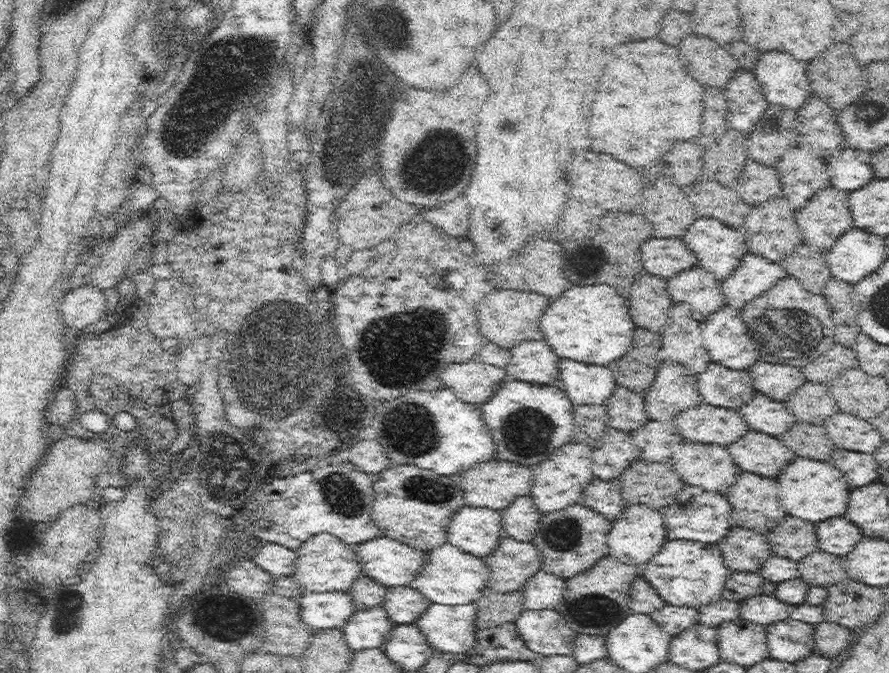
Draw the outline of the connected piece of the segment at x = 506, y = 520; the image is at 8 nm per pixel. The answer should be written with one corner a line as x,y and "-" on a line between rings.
530,496
518,498
514,504
501,511
505,535
520,542
532,543
536,530
540,528
542,516
542,513
534,508
532,500

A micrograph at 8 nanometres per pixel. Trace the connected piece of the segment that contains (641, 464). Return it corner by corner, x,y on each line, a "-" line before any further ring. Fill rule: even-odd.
634,461
622,476
622,490
627,505
668,508
684,486
672,466
656,462

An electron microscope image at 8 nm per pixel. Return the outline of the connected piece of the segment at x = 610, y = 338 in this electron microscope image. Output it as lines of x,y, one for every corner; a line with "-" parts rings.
606,284
573,286
552,299
542,317
543,338
563,360
598,366
613,366
632,350
634,328
628,301
614,287

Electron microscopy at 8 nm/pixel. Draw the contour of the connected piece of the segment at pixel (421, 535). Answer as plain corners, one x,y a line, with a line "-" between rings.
392,465
373,479
375,500
372,519
384,531
384,536
429,552
448,542
446,536
452,518
466,507
462,476
443,477
433,470
414,465

